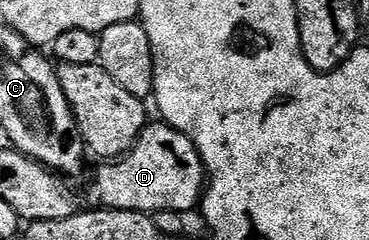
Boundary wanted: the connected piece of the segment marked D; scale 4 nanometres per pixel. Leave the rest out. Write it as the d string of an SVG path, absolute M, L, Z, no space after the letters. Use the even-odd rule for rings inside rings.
M163 122L145 124L142 134L125 156L99 166L88 188L88 196L96 203L93 205L101 209L189 214L195 208L197 211L206 187L204 163L194 142Z

